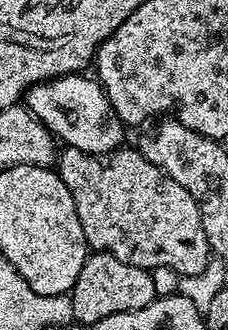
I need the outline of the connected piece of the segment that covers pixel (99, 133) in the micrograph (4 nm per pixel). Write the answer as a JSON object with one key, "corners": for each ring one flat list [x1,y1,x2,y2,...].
{"corners":[[90,74,59,75,56,79,47,79,44,83,33,85,25,96,25,106,33,113,33,117,37,117,37,121,41,121,41,125,51,131,56,140,73,149,81,149,87,155,108,155,110,151,117,151,124,146,125,124,117,117,113,105,109,105,109,97,98,78]]}

